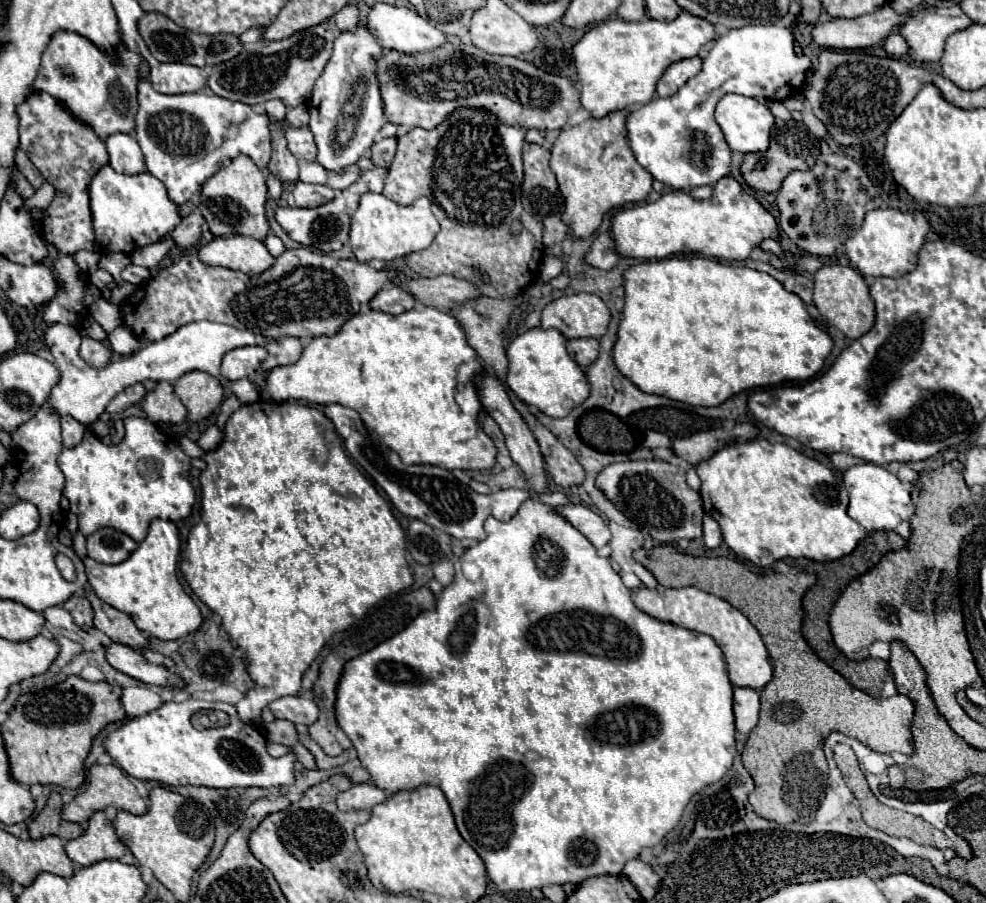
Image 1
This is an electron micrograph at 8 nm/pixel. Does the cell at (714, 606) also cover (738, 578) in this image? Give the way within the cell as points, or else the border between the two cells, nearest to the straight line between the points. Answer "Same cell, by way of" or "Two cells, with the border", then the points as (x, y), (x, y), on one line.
Two cells, with the border (695, 587), (703, 590), (703, 592), (723, 598), (731, 606), (738, 608), (744, 615)

